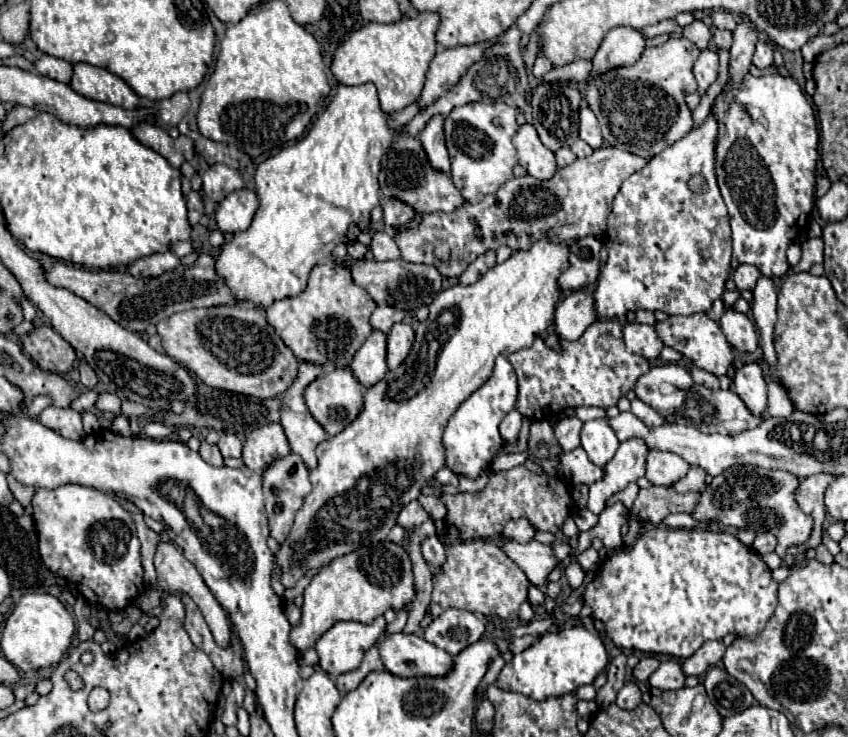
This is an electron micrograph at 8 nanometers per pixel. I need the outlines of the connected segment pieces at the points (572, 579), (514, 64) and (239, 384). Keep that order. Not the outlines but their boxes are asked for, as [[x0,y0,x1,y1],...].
[[565,556,585,588],[405,26,529,136],[157,304,297,398]]

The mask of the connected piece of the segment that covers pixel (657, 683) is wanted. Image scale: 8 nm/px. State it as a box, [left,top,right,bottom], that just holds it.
[649,660,685,690]

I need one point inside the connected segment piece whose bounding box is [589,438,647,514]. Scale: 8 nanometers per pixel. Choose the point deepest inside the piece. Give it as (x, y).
(628, 464)

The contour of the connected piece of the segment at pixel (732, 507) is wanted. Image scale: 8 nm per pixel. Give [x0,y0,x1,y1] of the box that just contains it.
[693,466,813,556]

